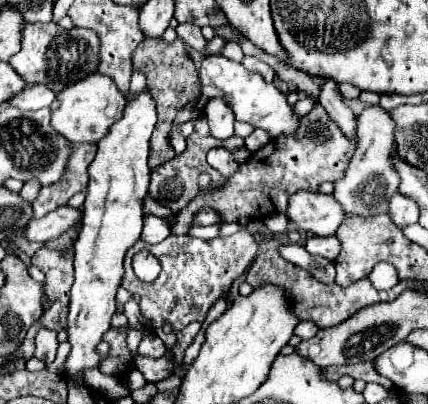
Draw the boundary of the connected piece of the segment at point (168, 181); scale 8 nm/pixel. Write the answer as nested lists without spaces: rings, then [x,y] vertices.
[[[202,114],[202,116],[196,120],[196,130],[194,130],[192,136],[188,138],[188,146],[186,146],[184,154],[180,154],[178,158],[172,158],[172,160],[168,160],[168,162],[164,162],[164,164],[160,164],[160,166],[156,166],[156,168],[152,170],[152,176],[150,176],[150,194],[154,196],[154,200],[156,200],[158,204],[162,204],[162,206],[166,206],[166,208],[170,208],[172,212],[178,214],[182,208],[186,208],[186,204],[190,204],[190,200],[194,200],[194,196],[200,194],[200,188],[198,188],[198,182],[196,182],[196,178],[198,178],[200,172],[208,172],[208,174],[212,176],[212,184],[214,184],[214,186],[224,184],[226,178],[224,178],[222,174],[218,174],[218,172],[216,172],[212,166],[208,166],[208,162],[206,162],[206,152],[208,152],[210,148],[214,148],[214,146],[224,146],[224,148],[228,148],[230,152],[234,152],[236,148],[242,148],[242,146],[244,146],[244,140],[238,138],[238,136],[232,136],[230,140],[224,140],[224,142],[212,138],[210,132],[208,132],[206,116]]]

